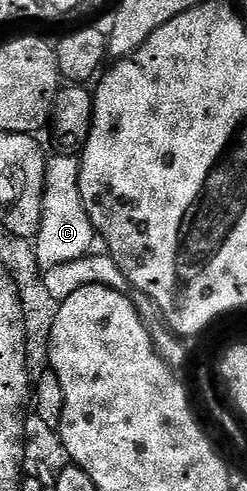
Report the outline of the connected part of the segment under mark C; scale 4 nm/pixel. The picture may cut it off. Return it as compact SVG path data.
M51 155L45 163L42 218L33 241L35 258L41 271L82 259L93 251L94 242L95 228L81 198L80 159L77 155Z

